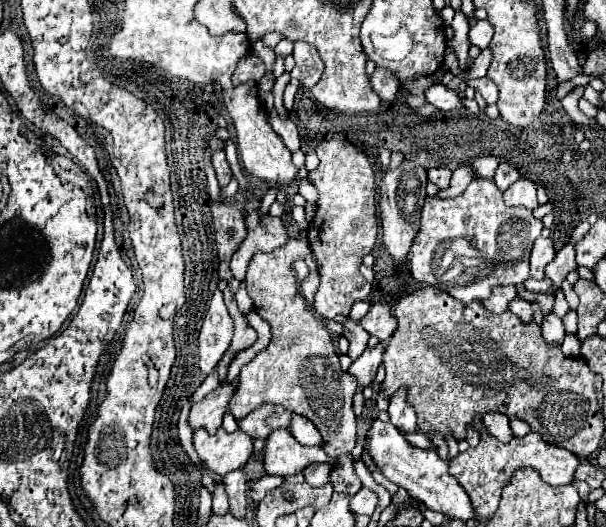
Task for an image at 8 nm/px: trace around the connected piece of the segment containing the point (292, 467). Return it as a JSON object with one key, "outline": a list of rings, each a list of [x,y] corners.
{"outline":[[[288,428],[274,430],[264,448],[264,472],[276,476],[290,476],[302,472],[308,464],[330,462],[330,456],[322,448],[302,446]]]}

